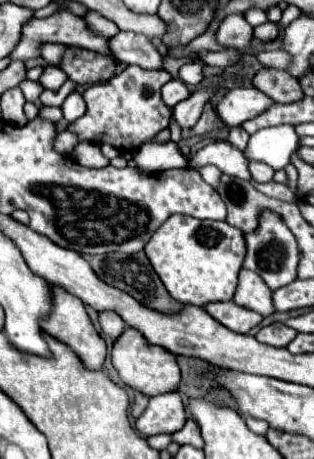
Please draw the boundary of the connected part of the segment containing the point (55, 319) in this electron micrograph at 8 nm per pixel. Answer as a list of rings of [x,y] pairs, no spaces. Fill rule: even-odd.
[[[53,287],[53,313],[41,323],[43,331],[47,331],[53,339],[61,341],[63,345],[67,345],[69,349],[75,351],[75,355],[81,359],[83,367],[85,369],[91,369],[91,371],[101,371],[103,369],[103,361],[105,361],[105,341],[101,339],[101,335],[95,331],[87,311],[85,311],[85,305],[71,293],[67,293],[63,287]]]

